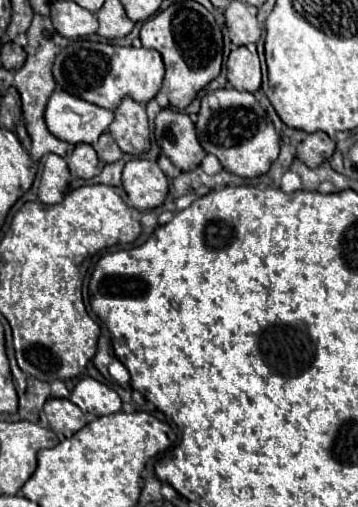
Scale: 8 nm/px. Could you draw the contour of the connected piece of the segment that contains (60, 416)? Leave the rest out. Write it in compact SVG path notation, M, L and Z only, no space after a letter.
M49 397L39 417L39 424L53 429L59 437L75 435L87 423L87 415L69 399Z

